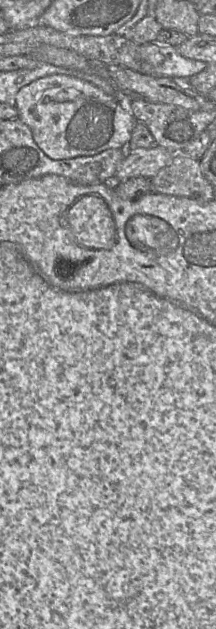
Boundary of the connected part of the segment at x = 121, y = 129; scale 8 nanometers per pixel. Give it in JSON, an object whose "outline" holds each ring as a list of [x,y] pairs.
{"outline":[[[64,74],[45,76],[22,87],[16,94],[16,107],[18,118],[31,129],[36,144],[53,160],[93,156],[107,149],[127,147],[137,122],[118,98],[106,94],[90,82]]]}

